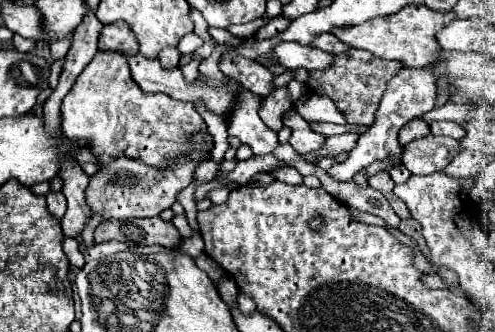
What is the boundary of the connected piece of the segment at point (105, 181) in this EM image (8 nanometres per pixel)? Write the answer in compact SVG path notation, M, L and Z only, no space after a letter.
M125 156L115 158L91 176L85 192L87 204L91 206L93 214L103 214L105 220L159 216L163 210L171 208L177 194L193 182L195 168L197 160L191 160L189 156L181 156L177 158L177 162L169 162L169 166L165 168L153 168L141 160L131 160Z

